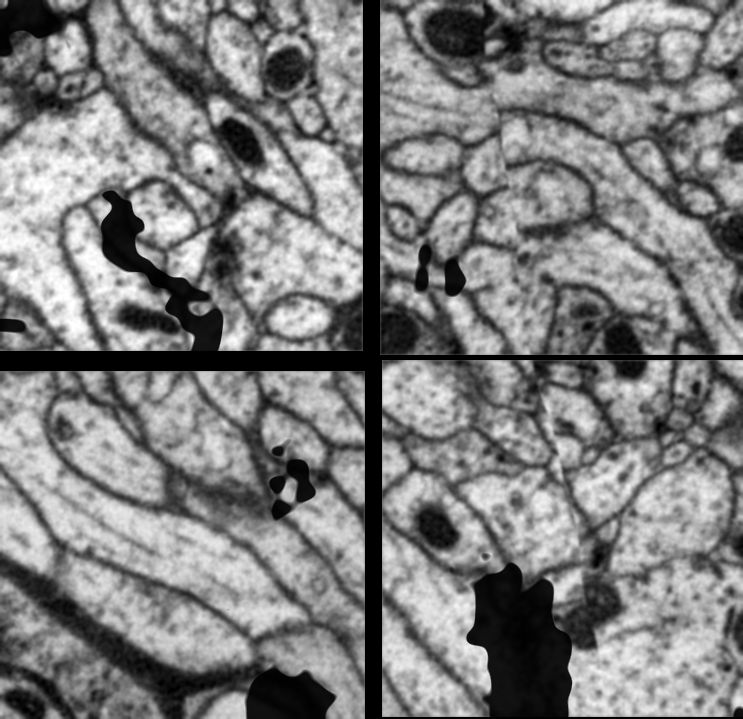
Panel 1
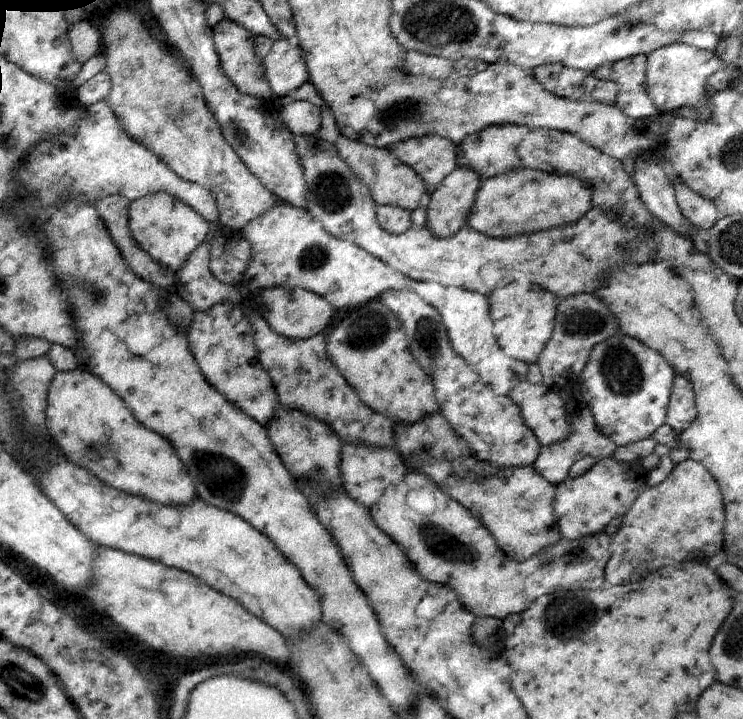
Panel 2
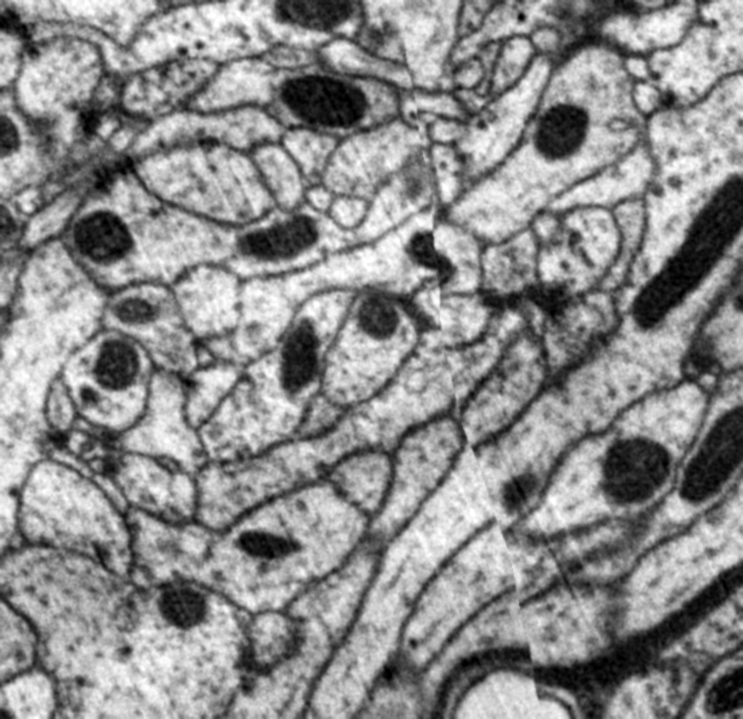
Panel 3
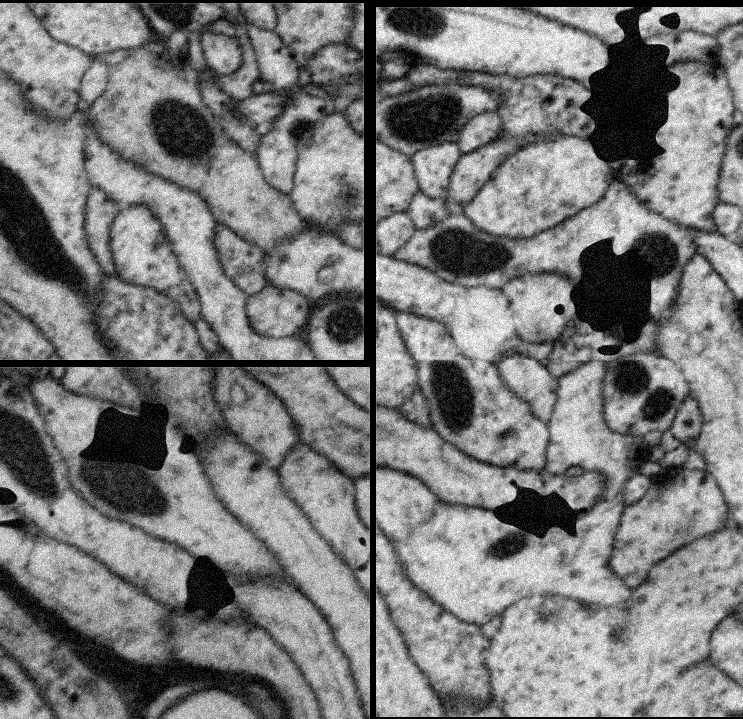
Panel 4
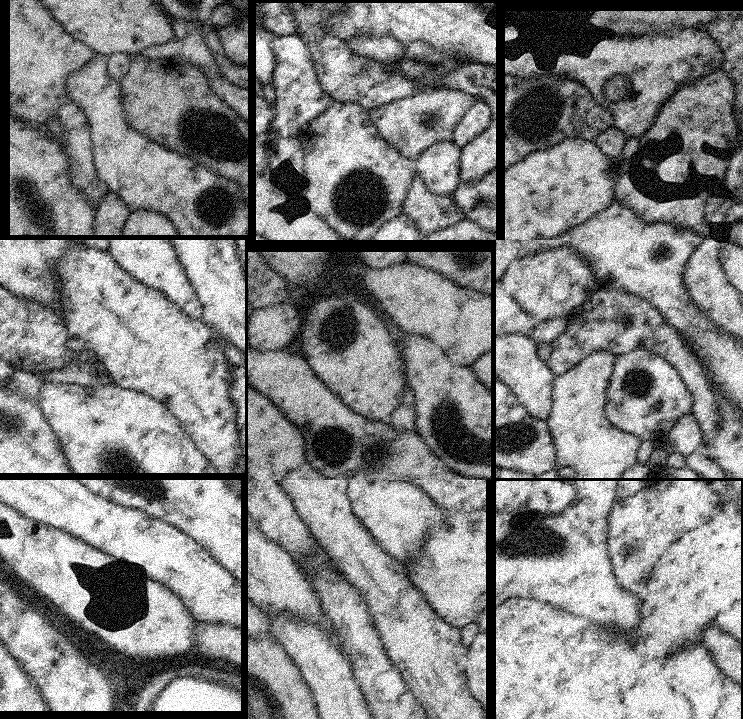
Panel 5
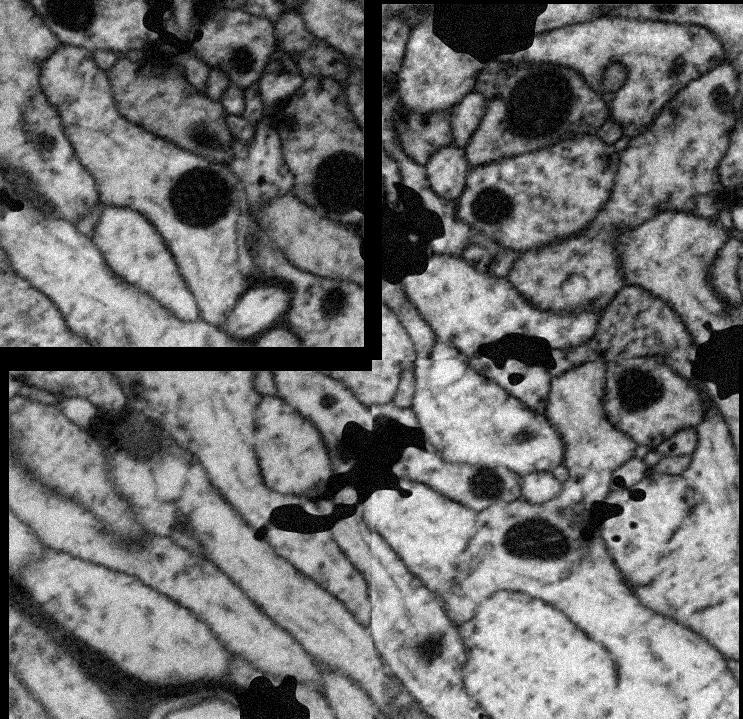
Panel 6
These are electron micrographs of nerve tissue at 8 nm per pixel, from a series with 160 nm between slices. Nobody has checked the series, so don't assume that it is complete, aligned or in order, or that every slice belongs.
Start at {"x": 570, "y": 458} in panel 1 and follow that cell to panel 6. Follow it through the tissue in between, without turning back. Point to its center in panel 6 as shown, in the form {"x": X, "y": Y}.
{"x": 680, "y": 704}

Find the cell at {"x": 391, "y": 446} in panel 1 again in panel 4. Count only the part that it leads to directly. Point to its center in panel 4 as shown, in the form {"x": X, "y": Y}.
{"x": 397, "y": 501}

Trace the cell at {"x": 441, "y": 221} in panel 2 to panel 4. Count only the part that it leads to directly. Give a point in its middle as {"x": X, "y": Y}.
{"x": 533, "y": 109}

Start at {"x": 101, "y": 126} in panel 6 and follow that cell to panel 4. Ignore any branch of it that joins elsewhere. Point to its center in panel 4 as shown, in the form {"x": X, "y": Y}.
{"x": 358, "y": 445}

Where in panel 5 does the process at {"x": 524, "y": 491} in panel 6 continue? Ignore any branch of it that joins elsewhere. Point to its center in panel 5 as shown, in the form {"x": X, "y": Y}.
{"x": 549, "y": 497}

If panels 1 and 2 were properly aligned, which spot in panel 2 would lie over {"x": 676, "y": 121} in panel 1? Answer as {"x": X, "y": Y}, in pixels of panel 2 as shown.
{"x": 670, "y": 136}

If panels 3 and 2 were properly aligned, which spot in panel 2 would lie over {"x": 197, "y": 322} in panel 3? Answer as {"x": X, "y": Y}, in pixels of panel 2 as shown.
{"x": 543, "y": 332}

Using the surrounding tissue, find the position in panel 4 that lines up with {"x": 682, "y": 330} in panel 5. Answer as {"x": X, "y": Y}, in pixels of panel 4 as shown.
{"x": 686, "y": 338}

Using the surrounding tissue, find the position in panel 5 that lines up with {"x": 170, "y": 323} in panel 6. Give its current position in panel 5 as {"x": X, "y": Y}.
{"x": 175, "y": 329}

